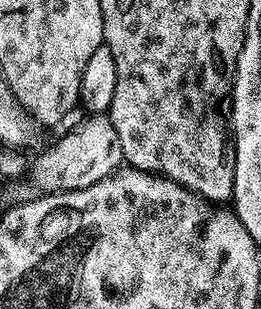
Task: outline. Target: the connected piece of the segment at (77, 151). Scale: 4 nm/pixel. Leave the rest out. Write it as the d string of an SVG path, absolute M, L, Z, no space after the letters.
M88 114L81 124L76 124L57 144L52 144L37 160L30 164L32 184L40 194L69 192L86 186L94 186L108 173L116 171L124 164L122 142L118 142L118 134L112 121L104 114Z

